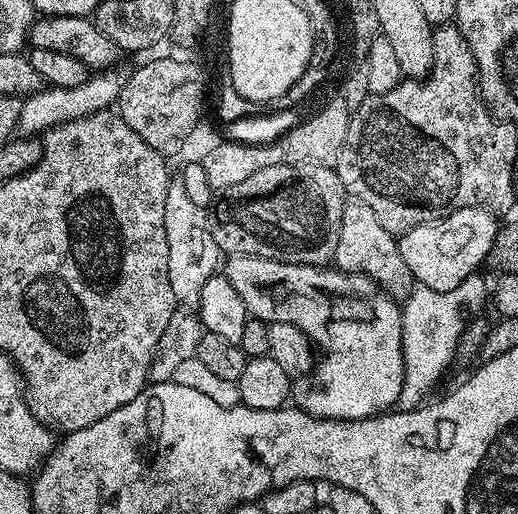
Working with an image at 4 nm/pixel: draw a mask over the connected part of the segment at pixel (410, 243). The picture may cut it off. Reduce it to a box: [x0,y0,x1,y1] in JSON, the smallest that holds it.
[398,206,500,292]

